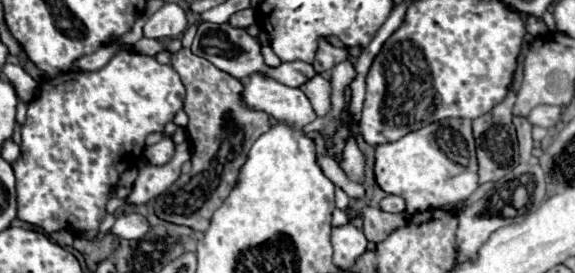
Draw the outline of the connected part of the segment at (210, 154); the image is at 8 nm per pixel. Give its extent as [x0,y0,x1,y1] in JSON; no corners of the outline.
[155,48,271,232]

